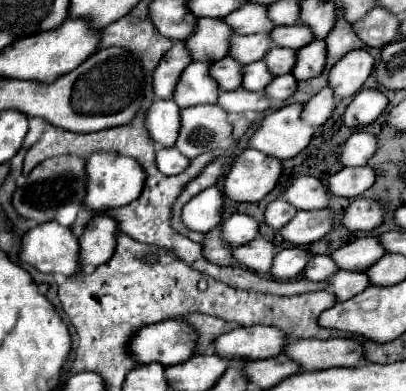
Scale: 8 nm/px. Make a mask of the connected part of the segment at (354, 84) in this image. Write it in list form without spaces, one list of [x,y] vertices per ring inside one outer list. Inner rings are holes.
[[[365,49],[349,51],[339,59],[329,71],[329,89],[333,89],[335,101],[353,97],[371,75],[373,63],[375,59]]]

